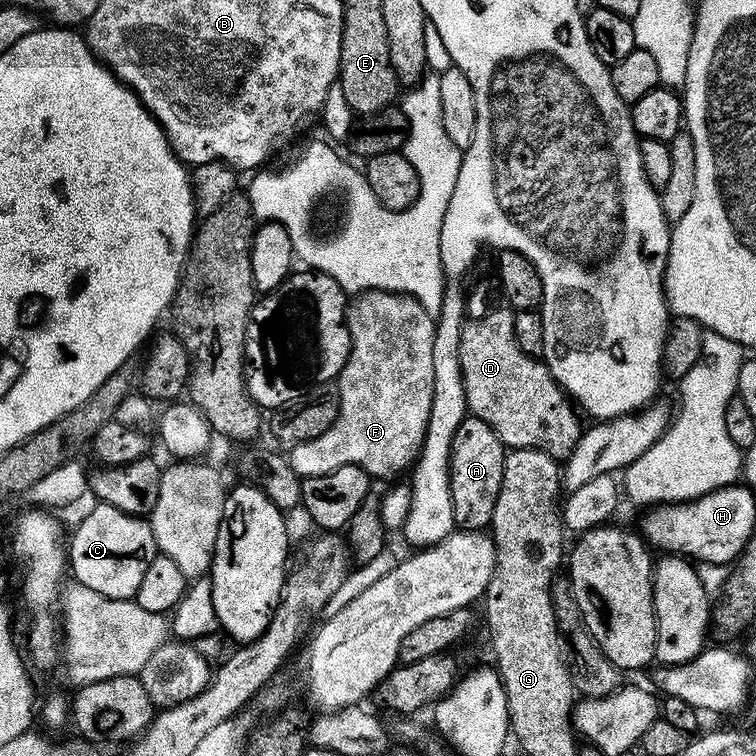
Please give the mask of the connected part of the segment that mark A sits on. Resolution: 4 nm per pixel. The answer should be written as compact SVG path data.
M474 415L465 416L454 430L452 449L448 459L448 481L452 499L452 522L457 529L478 532L487 529L492 523L494 502L498 502L498 490L502 490L502 470L504 469L503 442Z

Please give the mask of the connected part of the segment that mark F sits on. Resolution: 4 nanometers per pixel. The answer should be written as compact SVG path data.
M362 292L351 297L348 305L348 329L350 330L350 342L352 345L350 346L350 354L346 358L346 366L338 377L338 391L340 393L340 413L338 418L334 422L334 426L330 426L330 430L326 430L326 434L318 434L318 438L314 438L310 442L302 442L290 449L292 469L301 478L326 474L330 470L338 470L338 466L346 466L347 464L357 464L359 468L364 469L368 473L369 477L389 478L388 476L402 471L404 467L407 469L415 461L424 439L424 432L428 429L430 406L432 405L432 395L434 394L434 338L436 337L436 321L432 315L413 296L407 296L404 292Z

